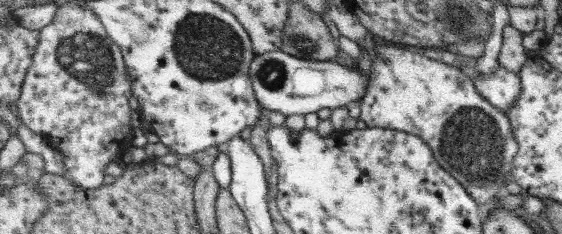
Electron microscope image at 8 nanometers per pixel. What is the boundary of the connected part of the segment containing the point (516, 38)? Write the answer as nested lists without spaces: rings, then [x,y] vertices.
[[[511,23],[503,29],[503,43],[499,53],[499,62],[507,71],[520,73],[529,59],[527,49],[523,47],[523,33],[515,29]]]

